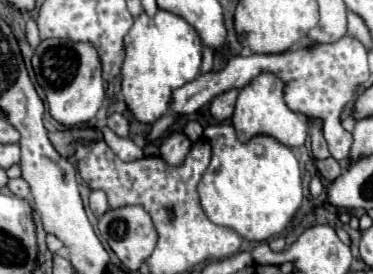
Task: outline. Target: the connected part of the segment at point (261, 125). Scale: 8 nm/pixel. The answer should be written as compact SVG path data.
M260 73L260 77L254 77L244 89L240 89L232 125L240 141L248 141L250 137L262 133L278 139L282 145L292 149L304 145L310 121L308 117L304 117L304 113L292 113L292 109L288 109L284 101L284 81L280 81L280 77L276 77L274 73Z

